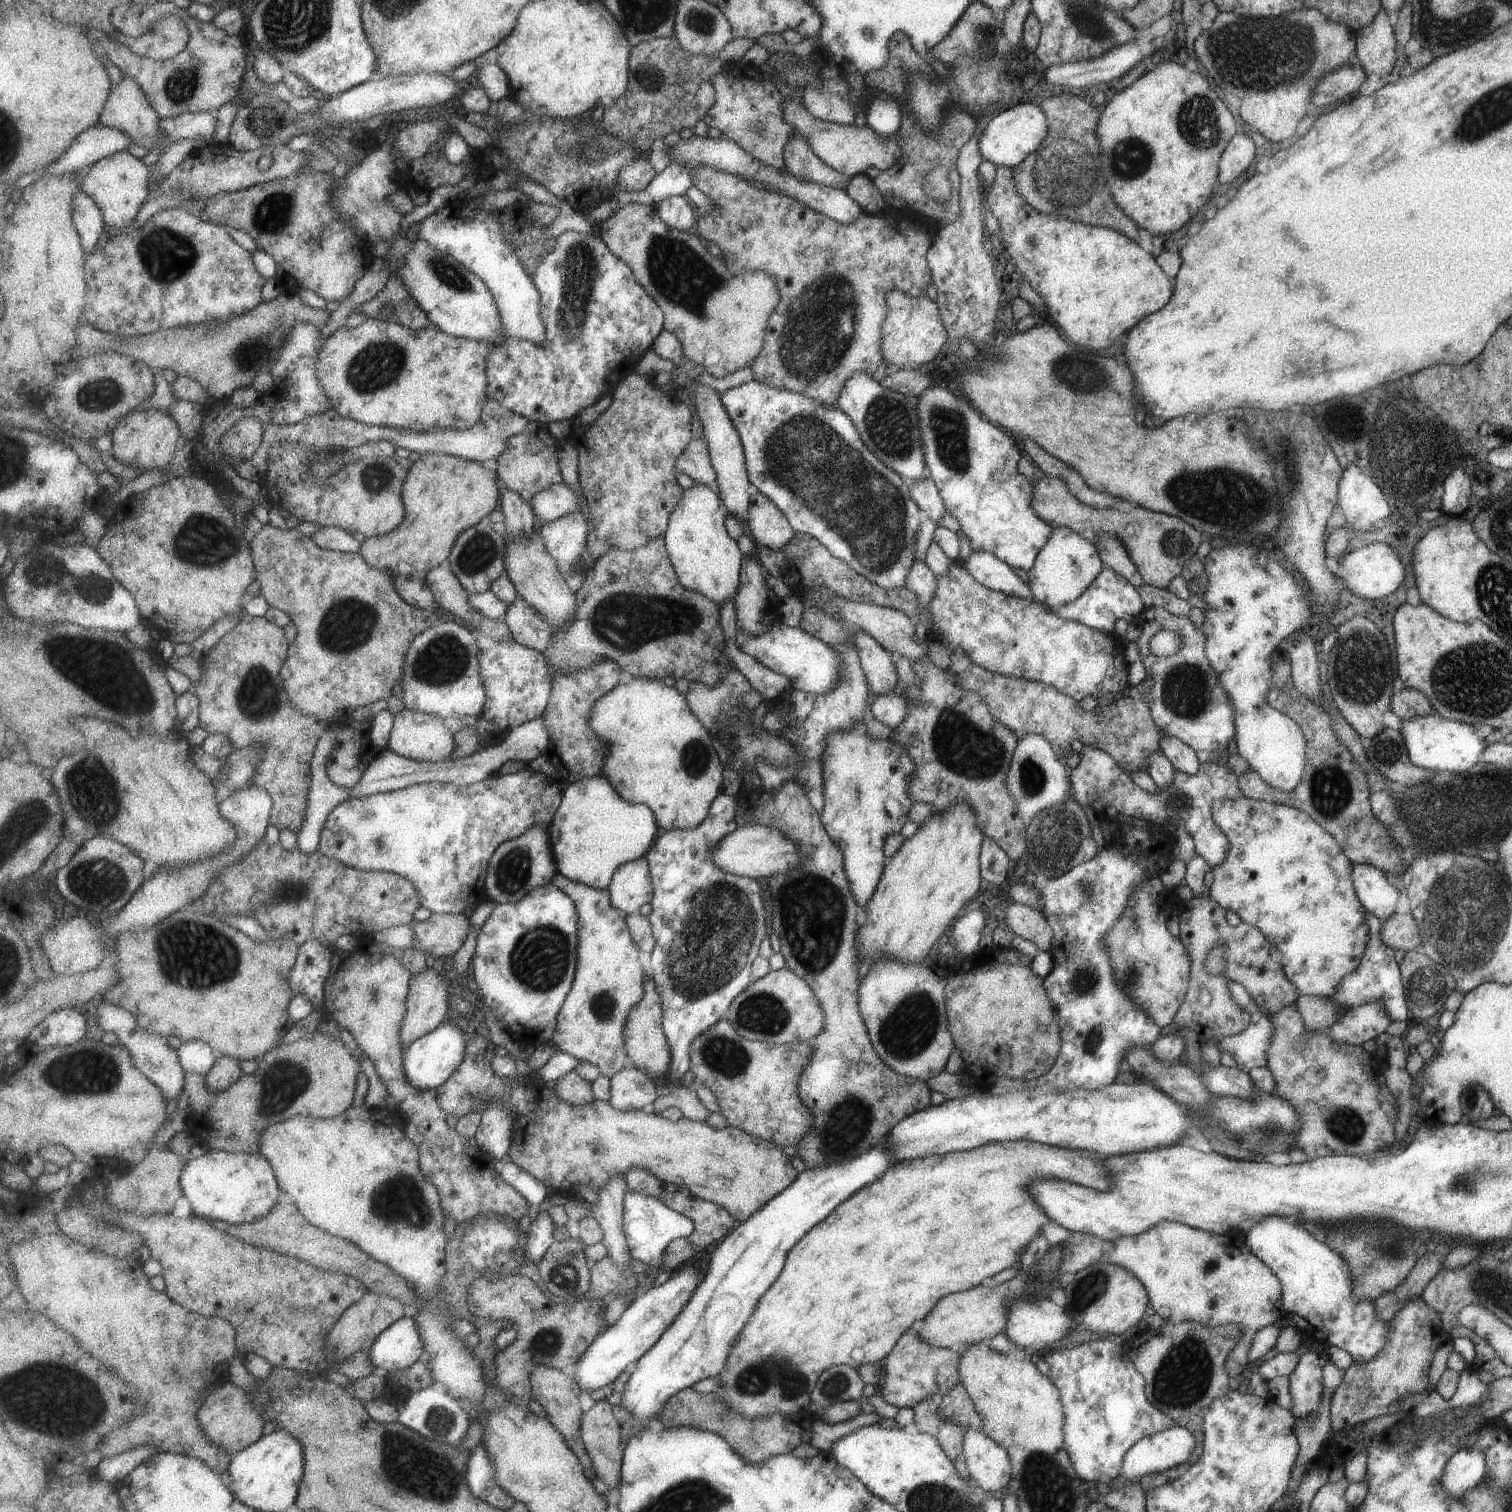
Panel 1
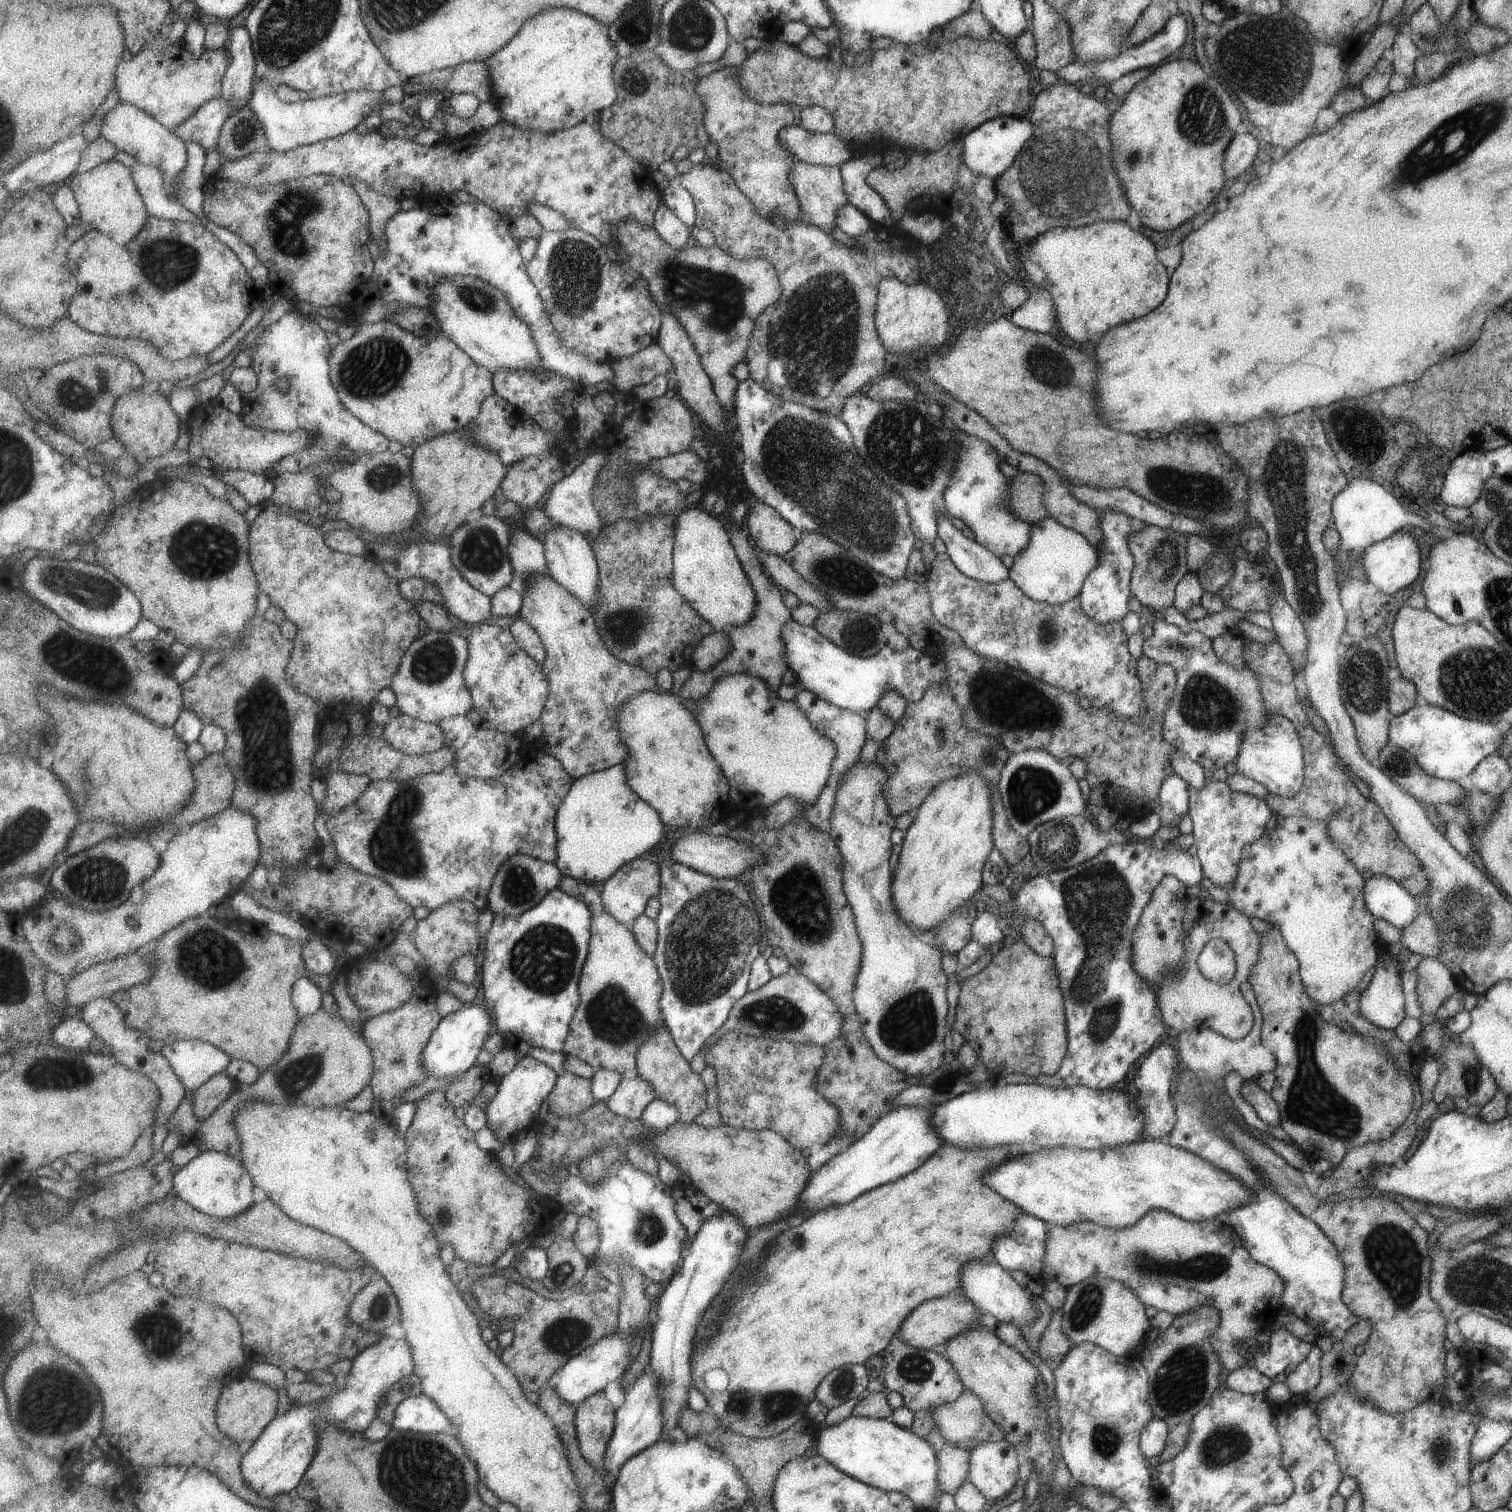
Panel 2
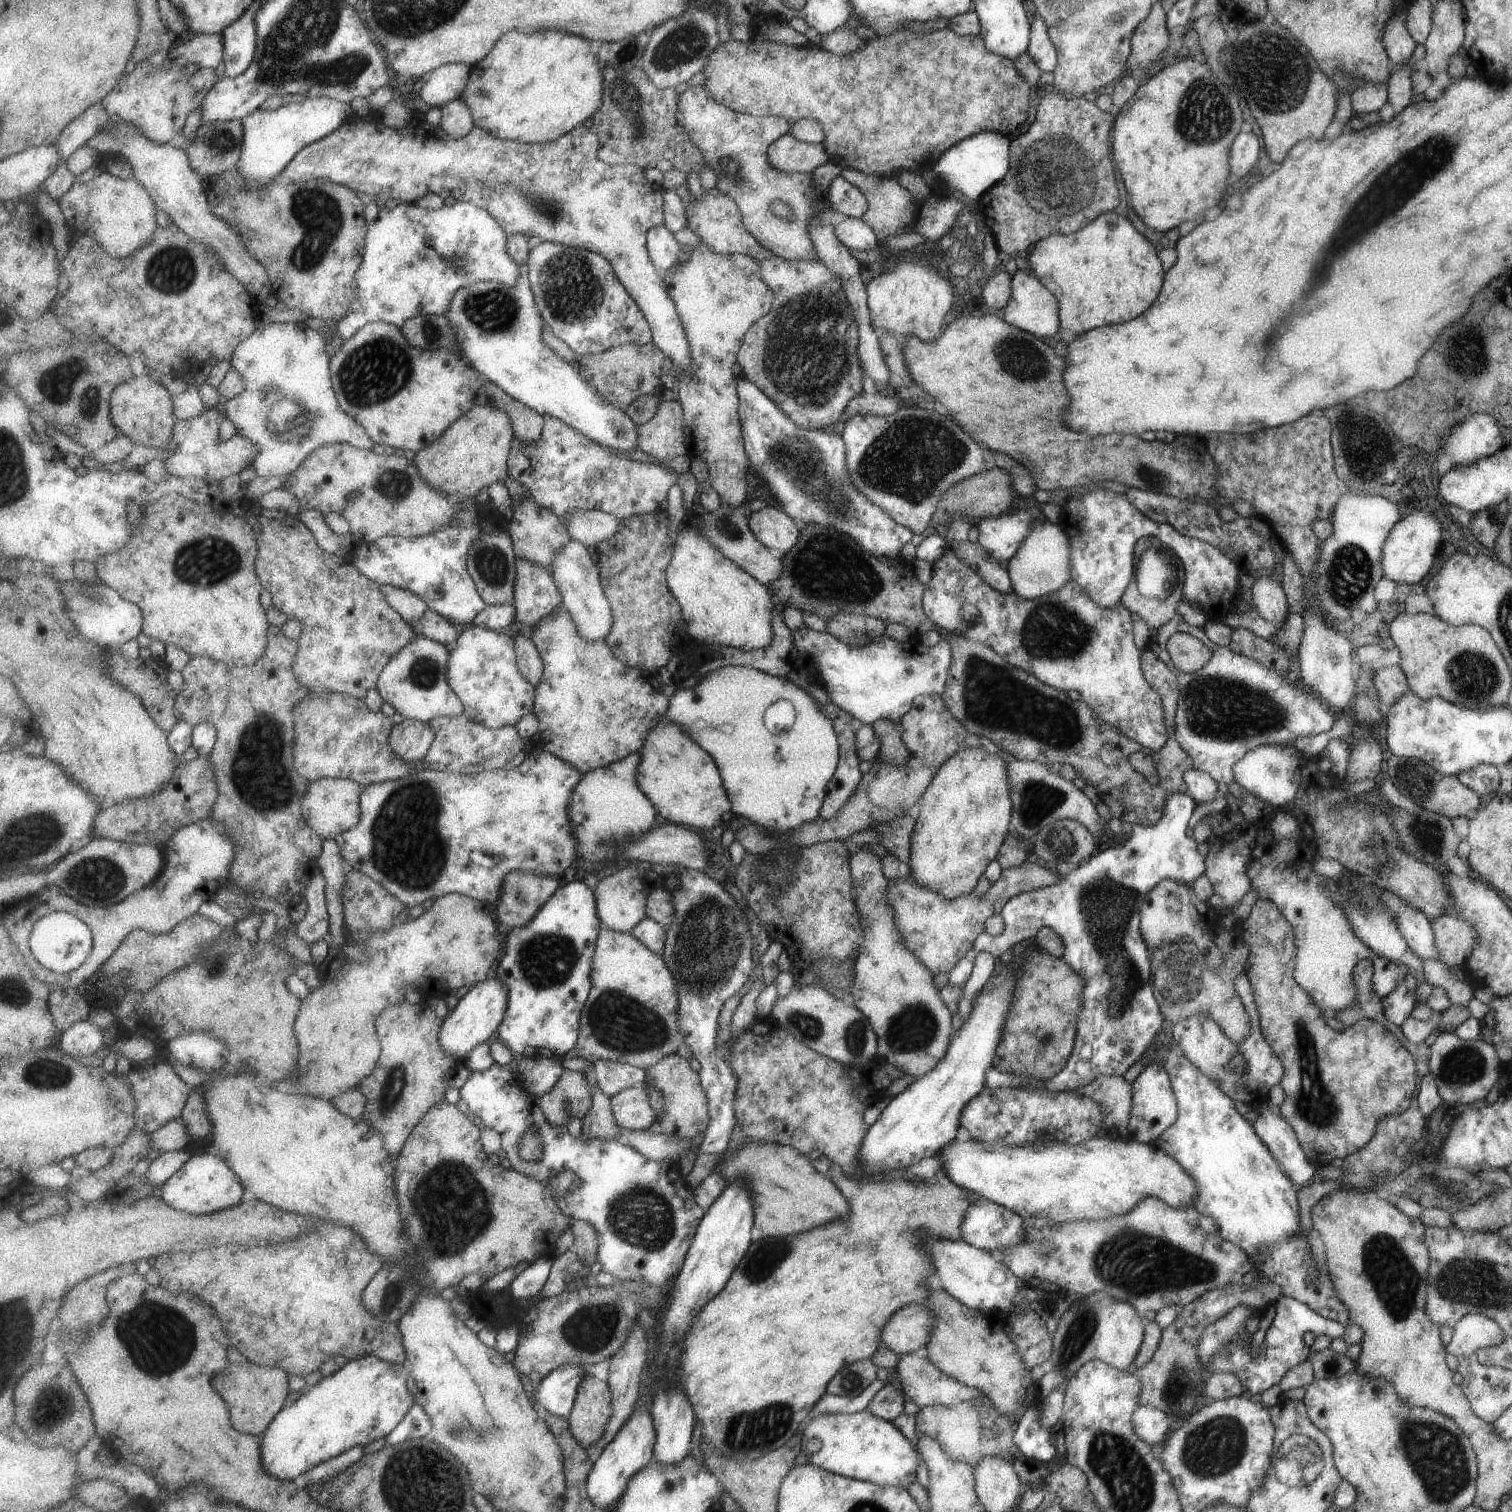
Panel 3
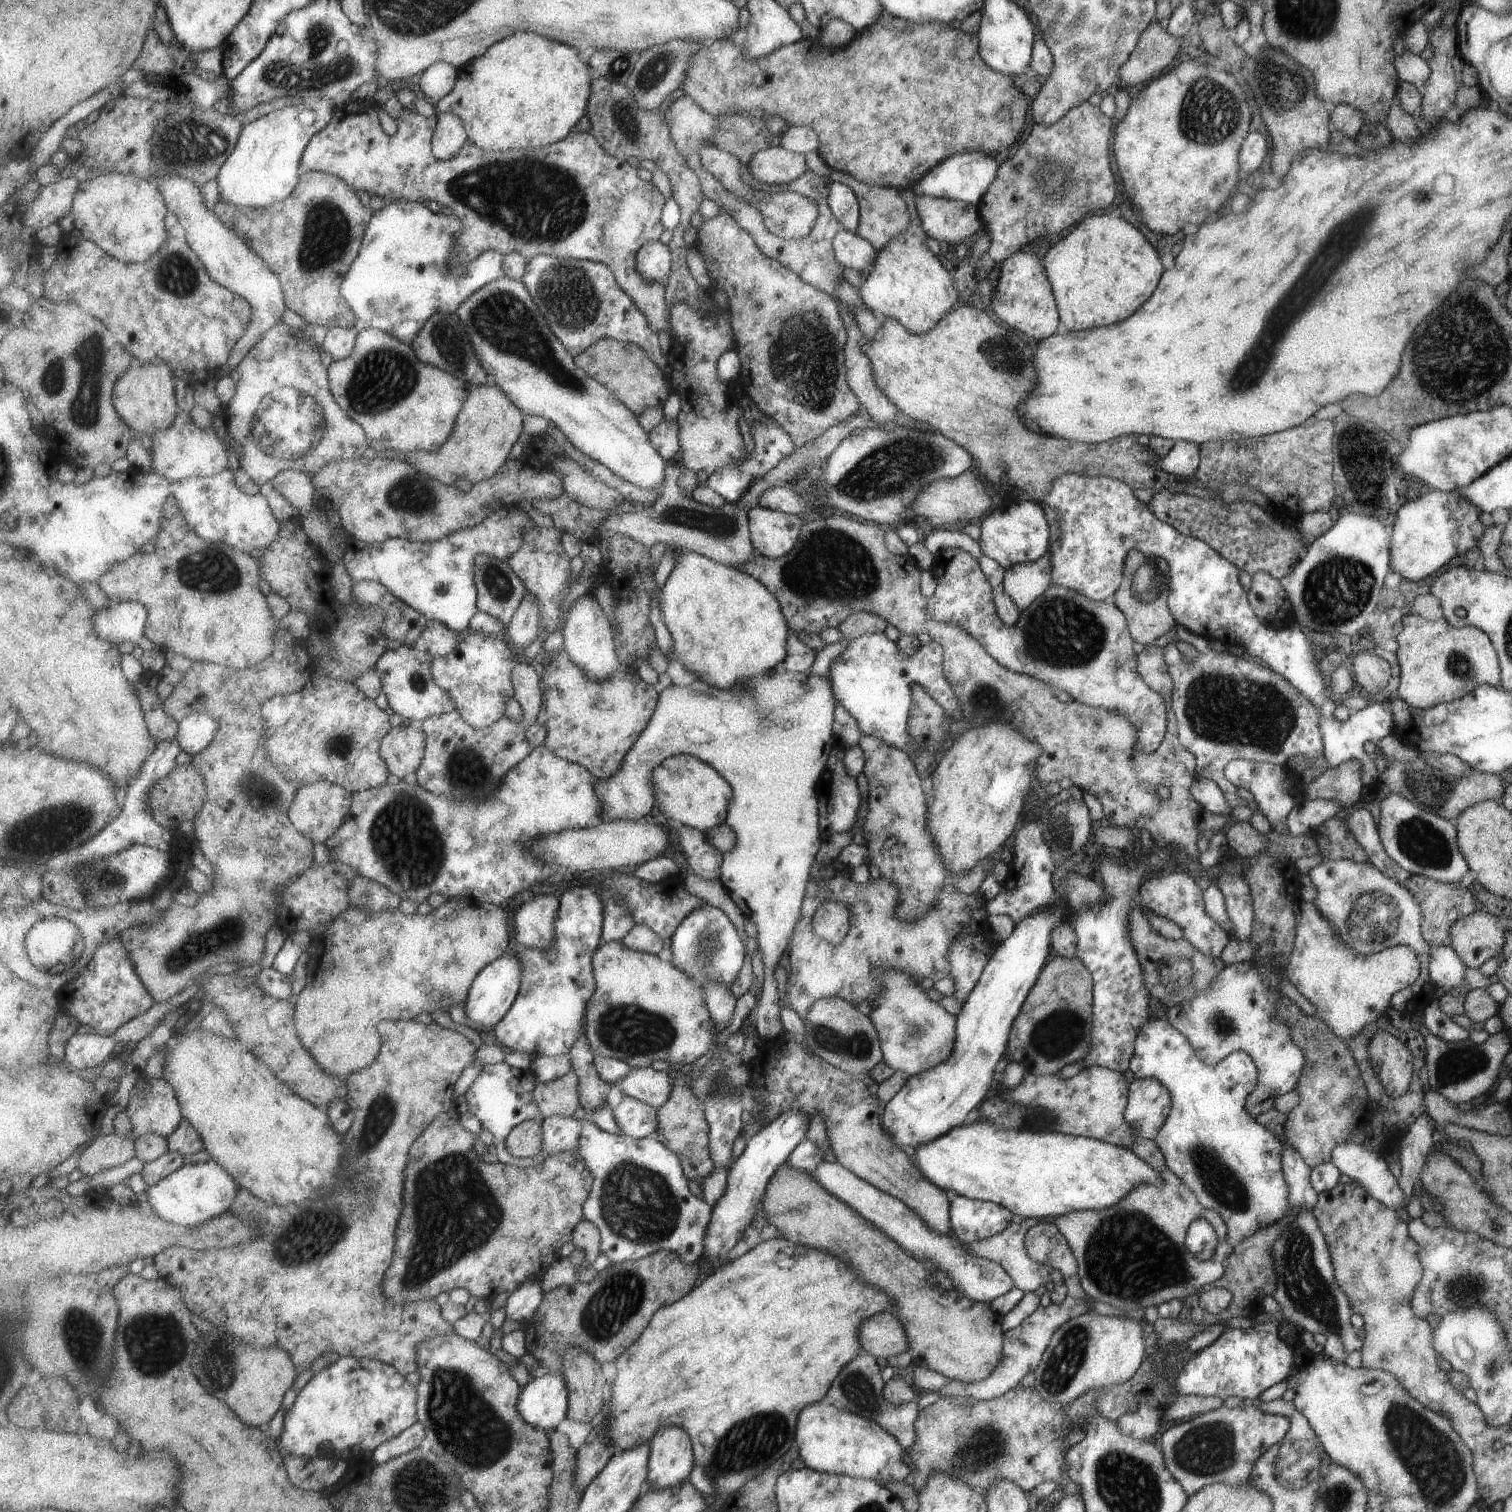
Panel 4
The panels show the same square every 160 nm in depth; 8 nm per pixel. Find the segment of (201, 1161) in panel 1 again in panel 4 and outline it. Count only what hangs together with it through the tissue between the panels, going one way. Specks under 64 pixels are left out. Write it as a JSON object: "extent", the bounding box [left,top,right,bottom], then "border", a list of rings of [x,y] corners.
{"extent":[147,1159,240,1228],"border":[[[210,1159],[206,1163],[183,1165],[166,1176],[160,1183],[148,1188],[147,1200],[161,1218],[183,1228],[192,1228],[229,1211],[239,1190],[240,1186],[230,1172],[221,1163]]]}

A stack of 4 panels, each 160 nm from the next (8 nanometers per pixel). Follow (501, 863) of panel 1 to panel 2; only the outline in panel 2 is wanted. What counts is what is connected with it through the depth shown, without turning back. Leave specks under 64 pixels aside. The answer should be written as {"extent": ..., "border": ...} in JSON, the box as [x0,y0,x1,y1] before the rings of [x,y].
{"extent":[489,855,562,916],"border":[[[512,855],[502,864],[489,894],[489,907],[496,916],[521,916],[560,887],[562,873],[555,861],[546,862],[533,856]]]}

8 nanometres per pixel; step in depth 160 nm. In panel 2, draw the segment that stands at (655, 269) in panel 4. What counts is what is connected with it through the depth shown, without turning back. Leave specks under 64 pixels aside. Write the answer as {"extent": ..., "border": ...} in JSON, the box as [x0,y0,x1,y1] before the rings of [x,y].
{"extent":[654,203,692,247],"border":[[[664,203],[657,210],[654,227],[657,233],[673,247],[688,245],[692,228],[689,227],[676,212]]]}

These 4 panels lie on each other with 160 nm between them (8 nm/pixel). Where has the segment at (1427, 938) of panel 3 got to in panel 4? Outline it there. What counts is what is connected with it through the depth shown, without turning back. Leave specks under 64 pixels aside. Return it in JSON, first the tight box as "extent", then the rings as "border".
{"extent":[1428,945,1467,992],"border":[[[1429,945],[1428,973],[1437,990],[1448,992],[1457,989],[1467,992],[1464,986],[1464,964],[1449,945]]]}

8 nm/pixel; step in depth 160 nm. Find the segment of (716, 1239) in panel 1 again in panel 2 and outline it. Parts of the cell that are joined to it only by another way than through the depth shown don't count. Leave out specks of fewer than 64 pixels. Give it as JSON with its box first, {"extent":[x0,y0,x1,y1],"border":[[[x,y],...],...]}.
{"extent":[671,1185,724,1256],"border":[[[674,1185],[672,1188],[671,1196],[674,1200],[677,1200],[675,1206],[677,1218],[681,1220],[688,1231],[688,1238],[684,1240],[684,1255],[687,1256],[688,1249],[692,1246],[693,1240],[701,1231],[705,1222],[708,1222],[711,1218],[719,1217],[724,1212],[724,1208],[698,1190],[693,1196],[686,1198],[679,1185]]]}

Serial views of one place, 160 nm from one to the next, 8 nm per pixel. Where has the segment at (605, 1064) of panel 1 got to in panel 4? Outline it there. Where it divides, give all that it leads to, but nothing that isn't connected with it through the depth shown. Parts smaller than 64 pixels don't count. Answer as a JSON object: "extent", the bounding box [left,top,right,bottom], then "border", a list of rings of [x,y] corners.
{"extent":[585,941,715,1069],"border":[[[611,941],[596,950],[593,964],[597,990],[588,1002],[585,1016],[586,1035],[597,1057],[621,1059],[638,1069],[651,1066],[655,1060],[668,1064],[693,1063],[709,1052],[715,1036],[715,1022],[707,1008],[703,987],[672,961],[629,948],[623,941]]]}

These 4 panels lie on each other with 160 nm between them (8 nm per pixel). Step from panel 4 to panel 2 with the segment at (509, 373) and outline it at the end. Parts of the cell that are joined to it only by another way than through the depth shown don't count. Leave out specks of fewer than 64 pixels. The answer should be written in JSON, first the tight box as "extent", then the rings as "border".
{"extent":[432,275,555,378],"border":[[[455,275],[438,283],[432,296],[432,310],[443,334],[483,368],[489,368],[494,374],[497,374],[497,370],[527,370],[527,374],[535,374],[537,378],[555,374],[544,366],[531,327],[516,314],[509,298],[501,290],[485,283],[483,279]]]}

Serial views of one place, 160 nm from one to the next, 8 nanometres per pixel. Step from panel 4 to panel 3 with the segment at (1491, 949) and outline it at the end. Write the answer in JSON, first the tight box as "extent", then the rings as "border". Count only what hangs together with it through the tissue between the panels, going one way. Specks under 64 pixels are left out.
{"extent":[1430,911,1477,967],"border":[[[1452,911],[1435,918],[1430,924],[1435,936],[1435,948],[1439,952],[1439,961],[1449,967],[1463,966],[1467,956],[1473,952],[1473,942],[1477,936],[1475,928],[1463,918],[1457,918],[1457,914]]]}

